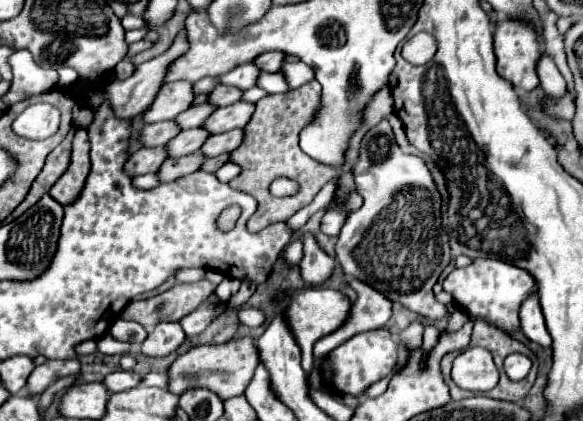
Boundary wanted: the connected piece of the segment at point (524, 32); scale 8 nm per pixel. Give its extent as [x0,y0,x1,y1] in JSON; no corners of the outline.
[494,18,542,92]

